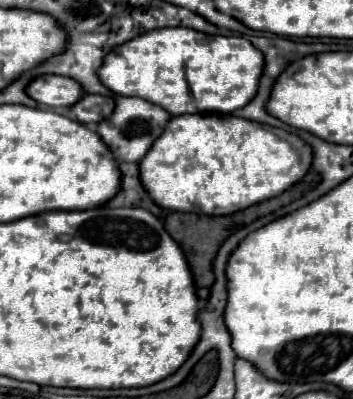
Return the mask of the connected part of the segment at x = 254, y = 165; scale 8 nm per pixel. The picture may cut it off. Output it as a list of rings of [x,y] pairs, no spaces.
[[[184,114],[170,118],[162,136],[154,140],[154,146],[140,160],[140,182],[154,204],[164,210],[224,216],[278,196],[304,178],[310,160],[312,150],[308,150],[308,144],[282,128],[264,126],[228,114]]]

